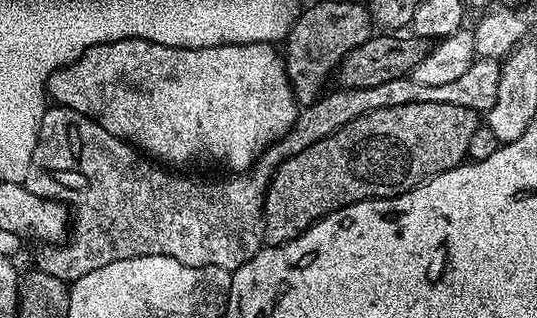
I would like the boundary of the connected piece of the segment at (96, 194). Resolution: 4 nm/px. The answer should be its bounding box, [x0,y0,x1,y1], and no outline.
[24,58,499,284]

